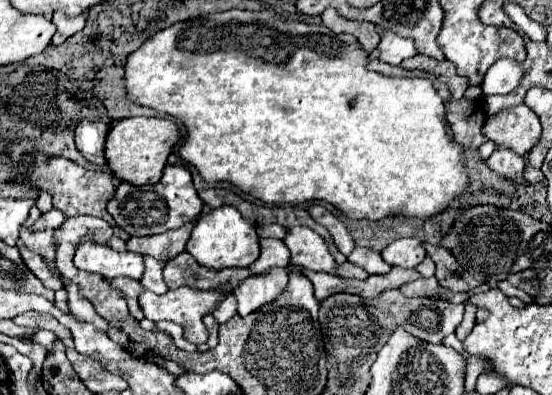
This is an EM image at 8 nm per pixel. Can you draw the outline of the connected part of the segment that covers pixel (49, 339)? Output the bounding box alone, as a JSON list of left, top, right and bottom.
[31,331,57,349]

